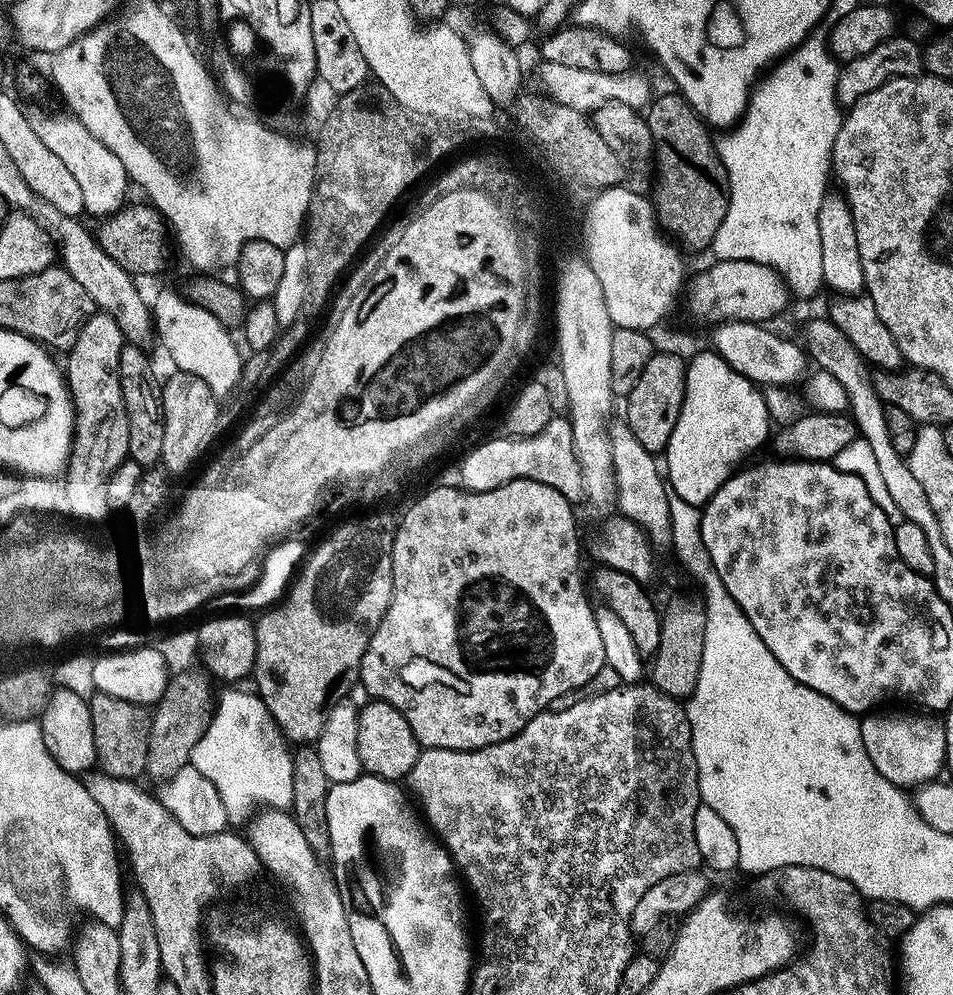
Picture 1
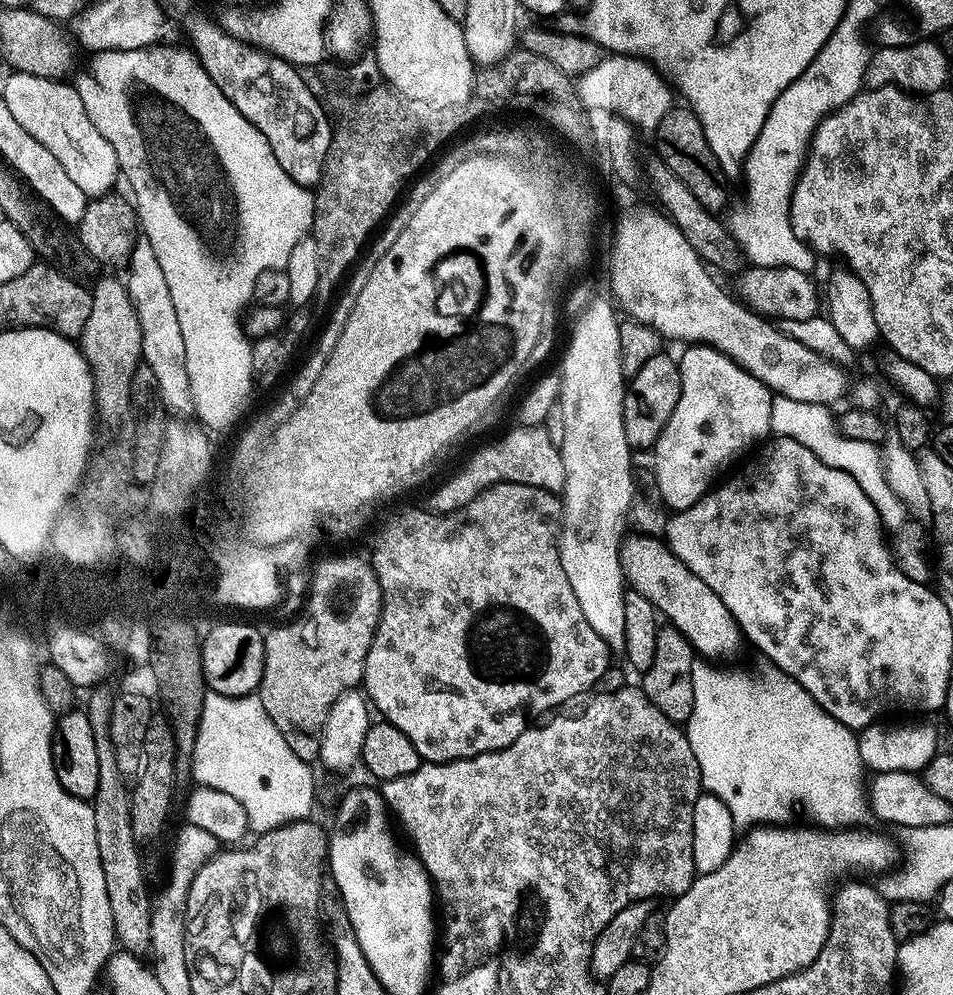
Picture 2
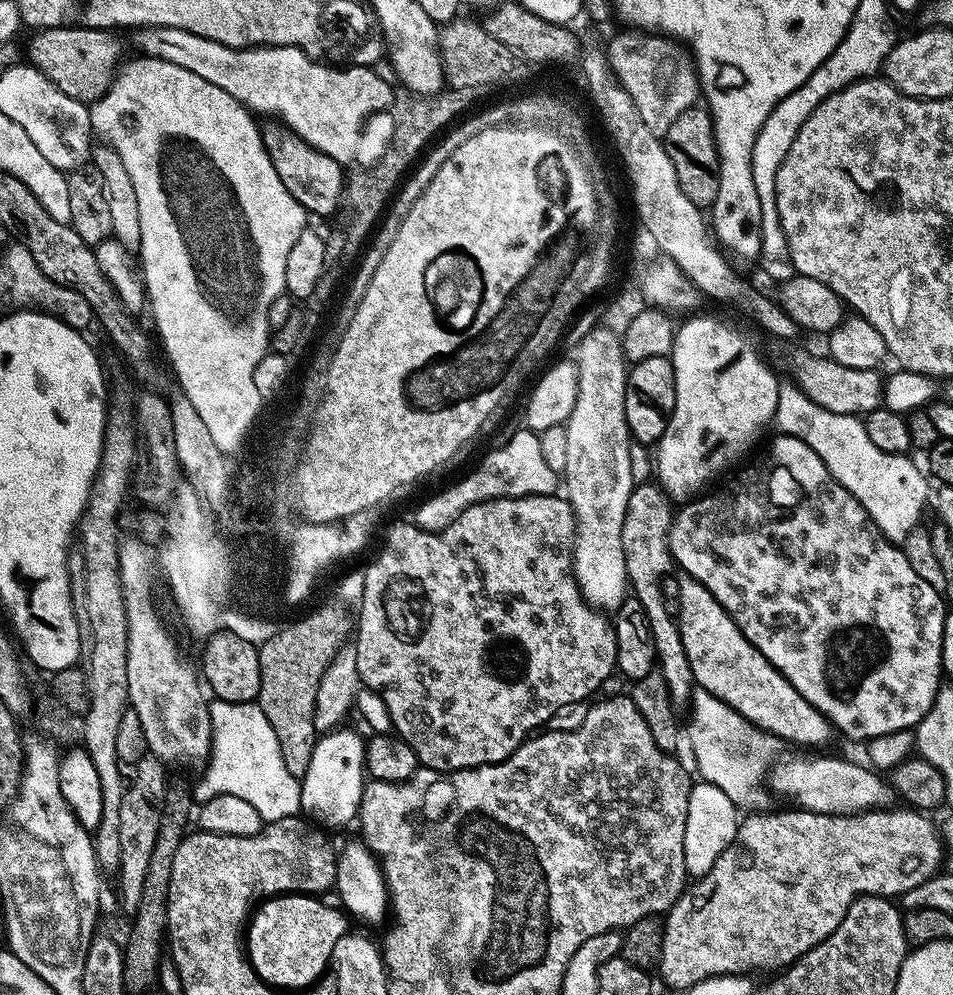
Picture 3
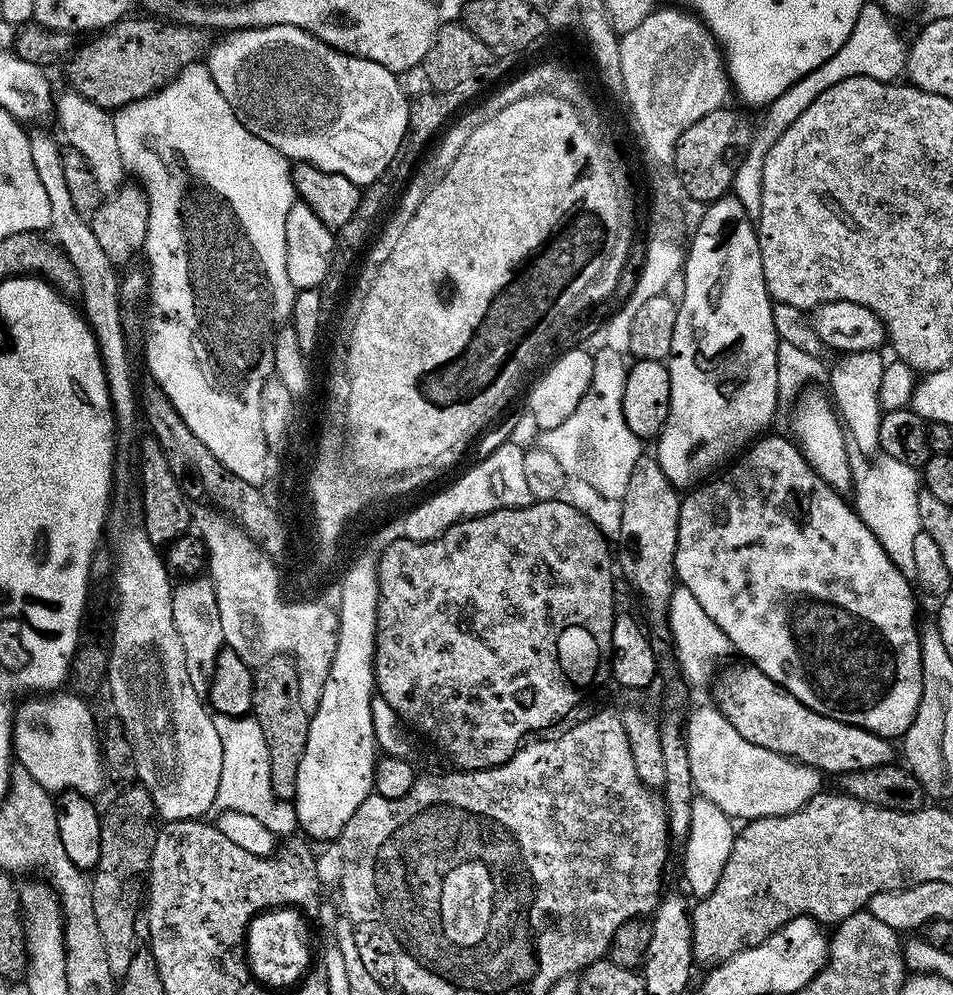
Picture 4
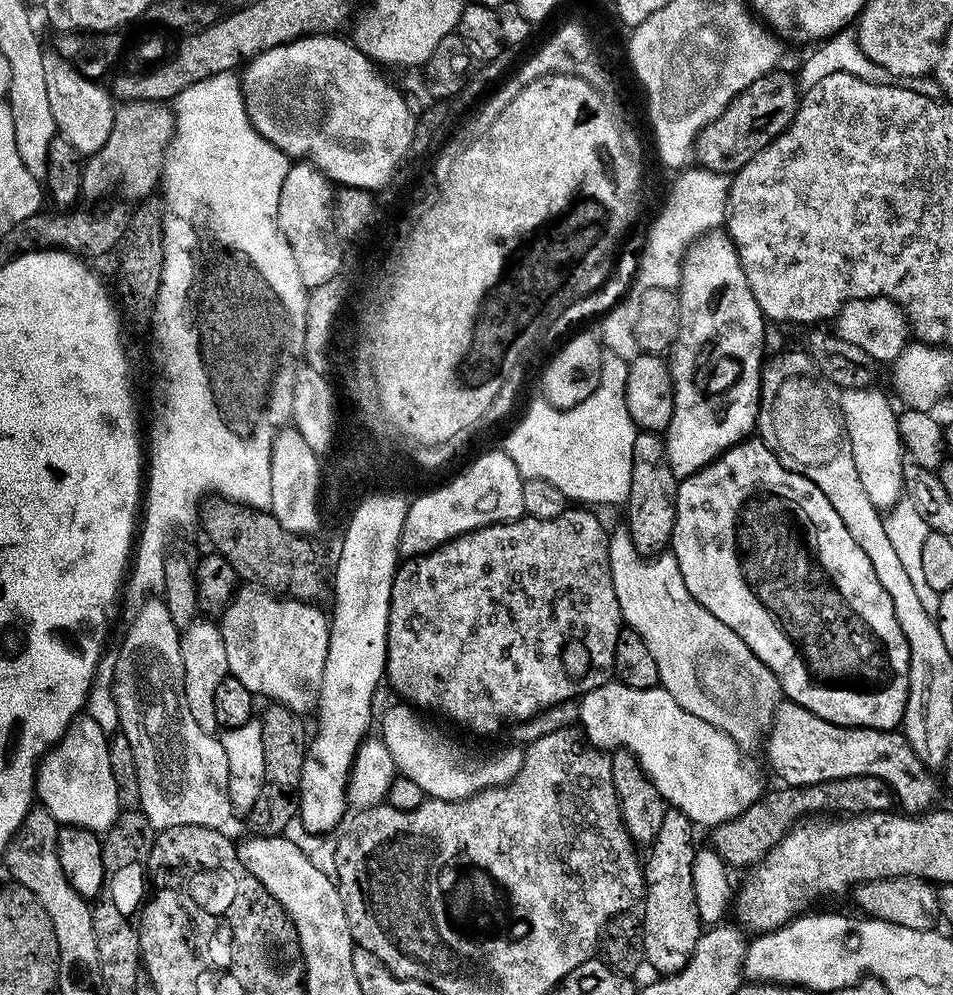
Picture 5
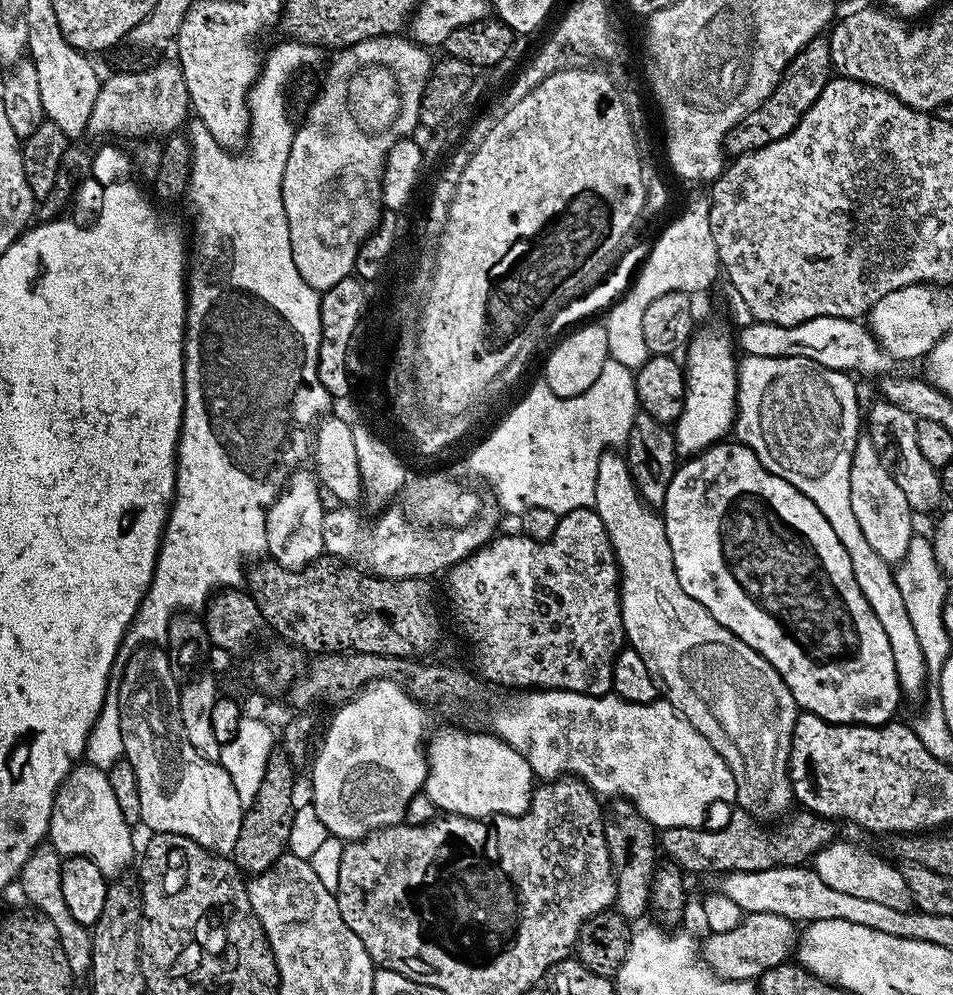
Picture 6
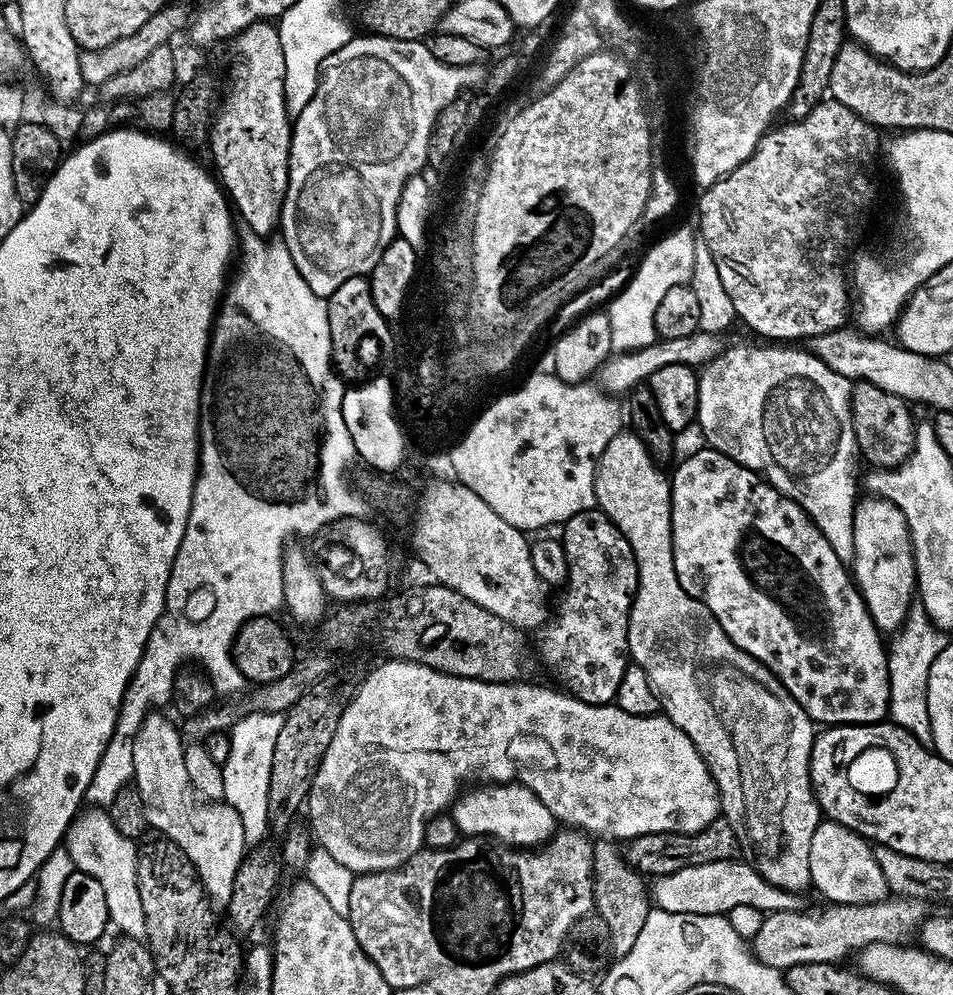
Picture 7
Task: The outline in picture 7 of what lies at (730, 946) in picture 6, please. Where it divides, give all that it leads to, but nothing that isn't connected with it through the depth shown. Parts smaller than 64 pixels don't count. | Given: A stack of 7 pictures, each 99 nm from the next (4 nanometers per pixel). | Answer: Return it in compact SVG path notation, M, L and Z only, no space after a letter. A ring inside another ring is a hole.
M891 897L878 903L870 904L828 904L820 910L808 913L801 911L776 911L767 913L759 927L758 934L753 936L750 946L753 955L764 965L786 972L790 966L806 962L837 963L846 954L855 953L870 944L900 944L911 931L922 924L927 915L927 907L923 901L907 900L904 897Z

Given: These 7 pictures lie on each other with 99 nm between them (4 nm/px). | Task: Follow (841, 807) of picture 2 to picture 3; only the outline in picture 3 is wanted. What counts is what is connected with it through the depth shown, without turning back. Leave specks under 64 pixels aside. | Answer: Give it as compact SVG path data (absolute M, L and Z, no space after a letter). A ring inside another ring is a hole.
M697 687L690 697L692 708L692 756L696 759L699 779L712 783L733 800L737 809L756 810L764 796L760 793L760 775L765 775L764 756L760 752L772 752L778 747L775 736L768 735L744 720L733 708L726 706L714 694Z

